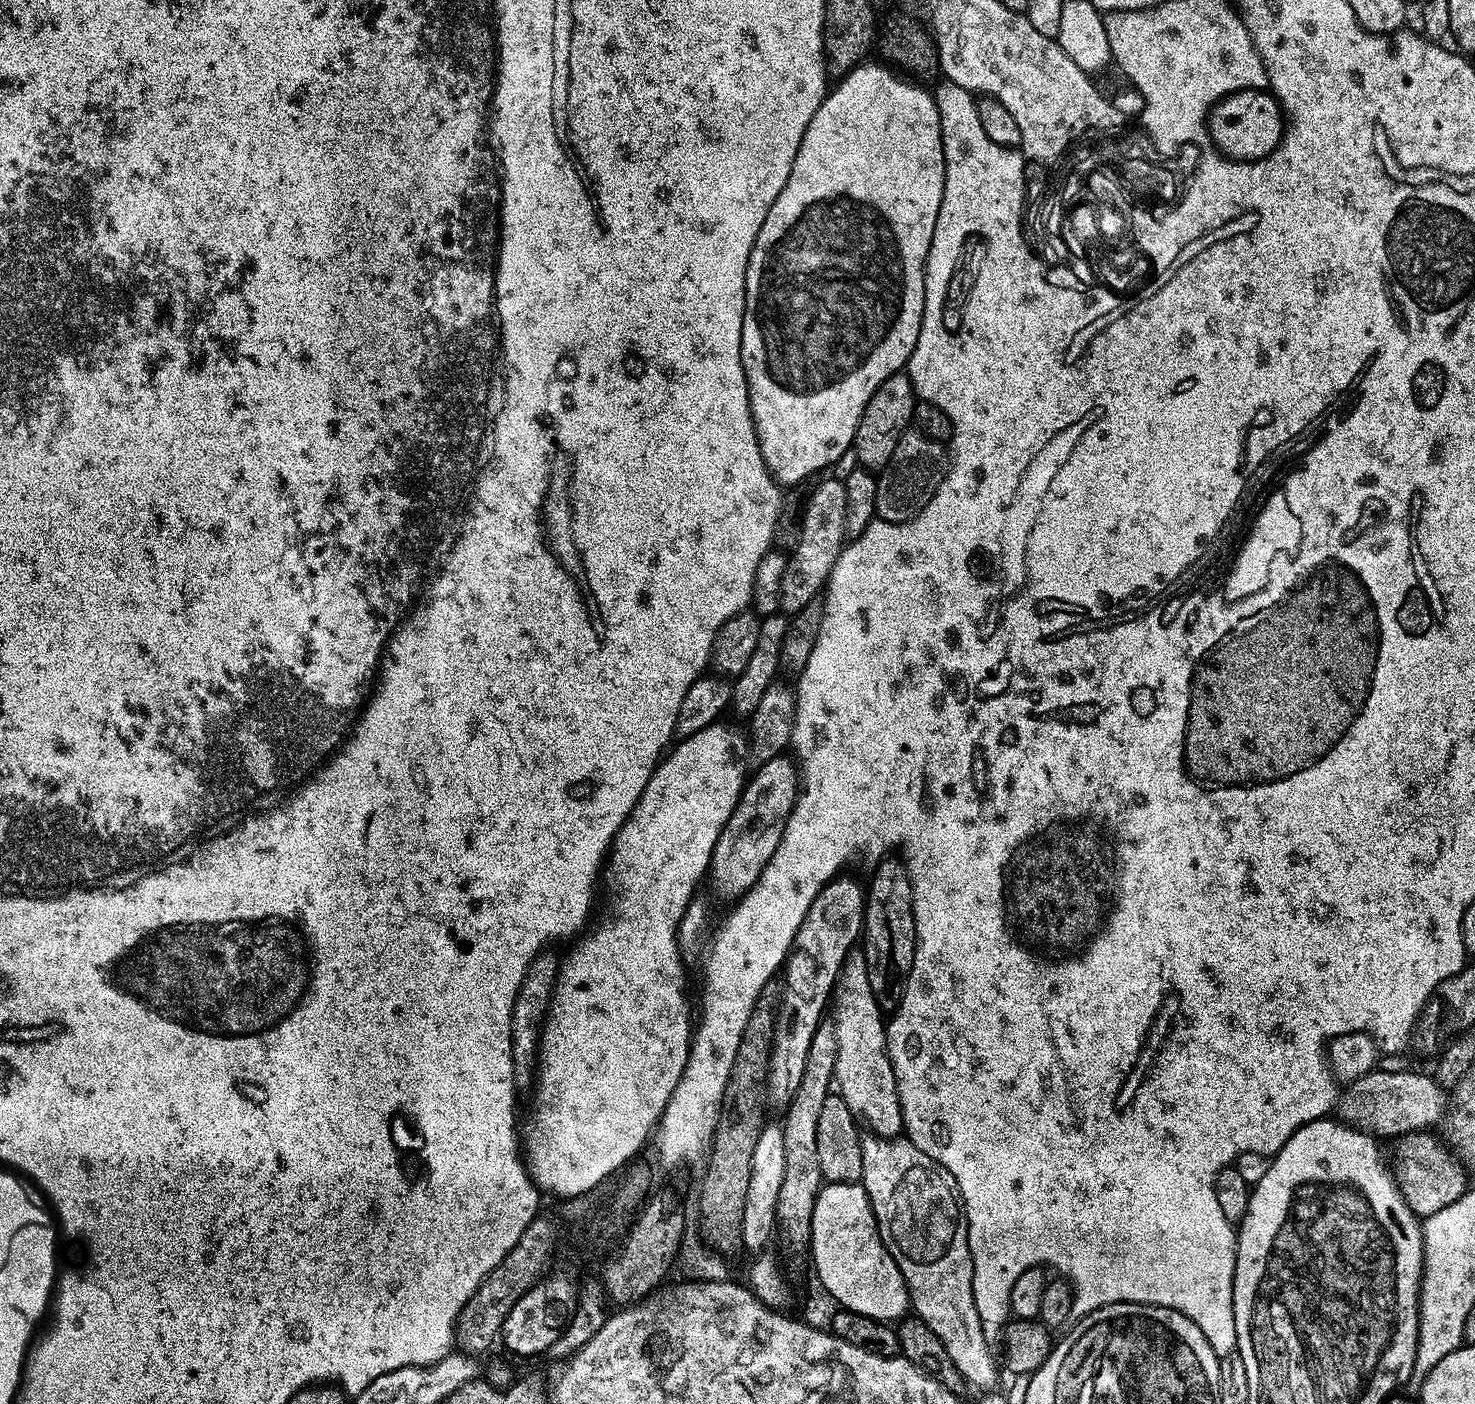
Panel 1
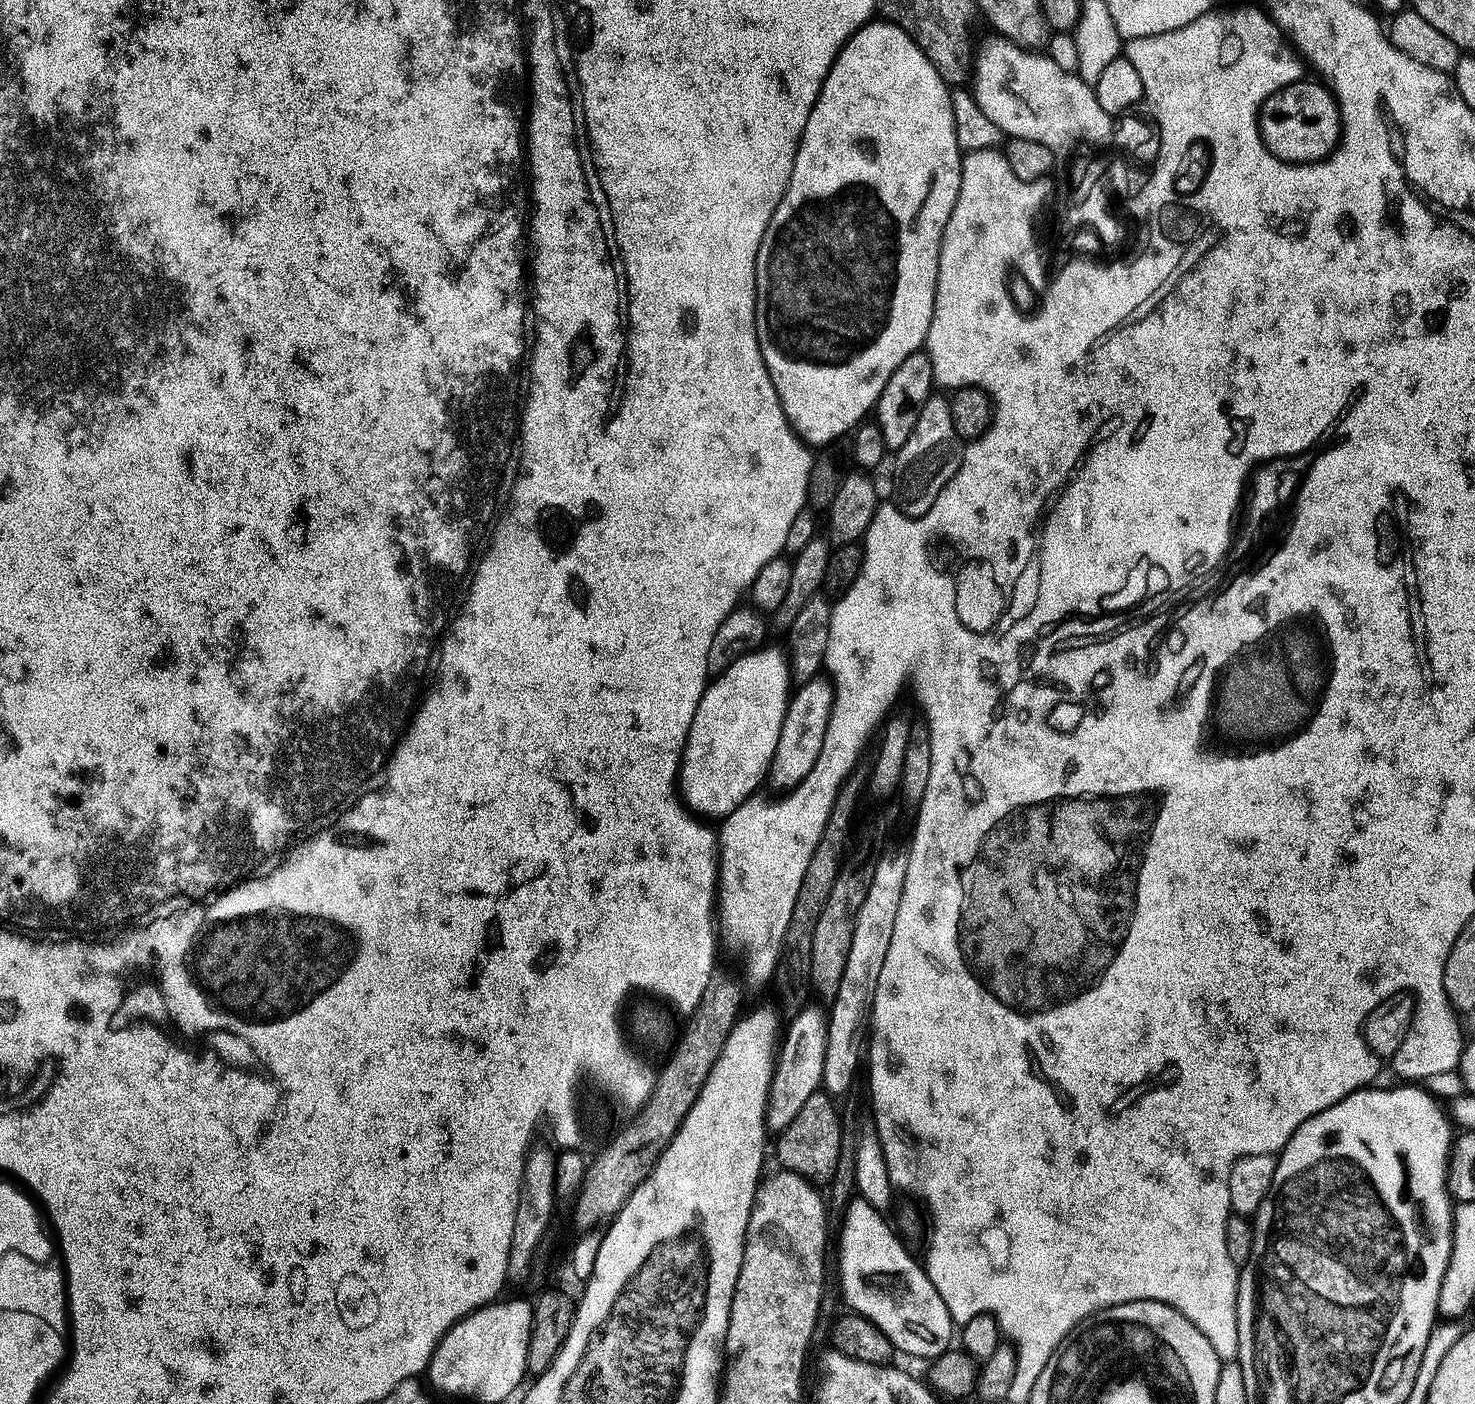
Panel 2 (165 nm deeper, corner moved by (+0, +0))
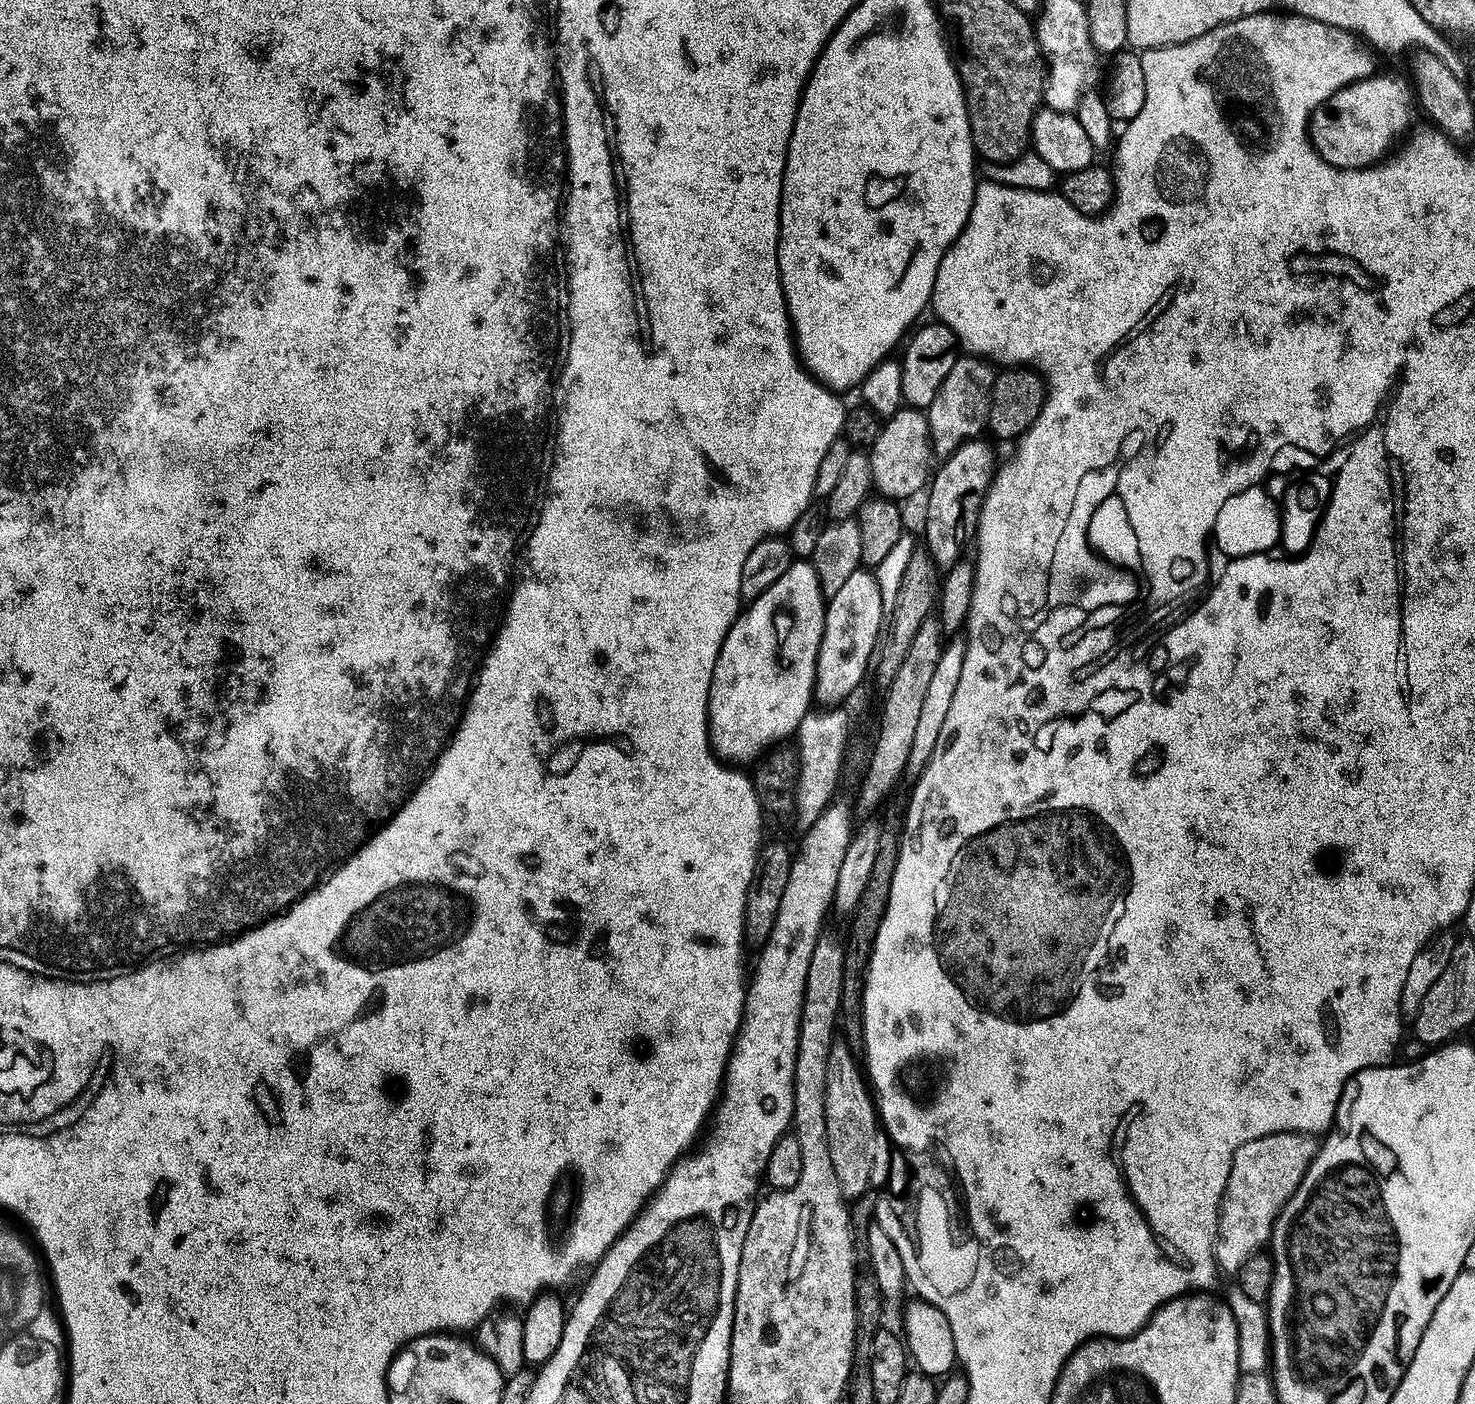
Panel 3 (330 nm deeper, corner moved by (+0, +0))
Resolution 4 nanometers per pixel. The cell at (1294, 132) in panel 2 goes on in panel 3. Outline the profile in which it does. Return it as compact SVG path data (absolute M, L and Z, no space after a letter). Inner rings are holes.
M1373 75L1342 89L1312 115L1312 147L1326 163L1344 169L1345 173L1355 174L1362 168L1381 163L1397 147L1396 139L1409 131L1412 100L1414 104L1414 92L1409 81L1380 75Z

